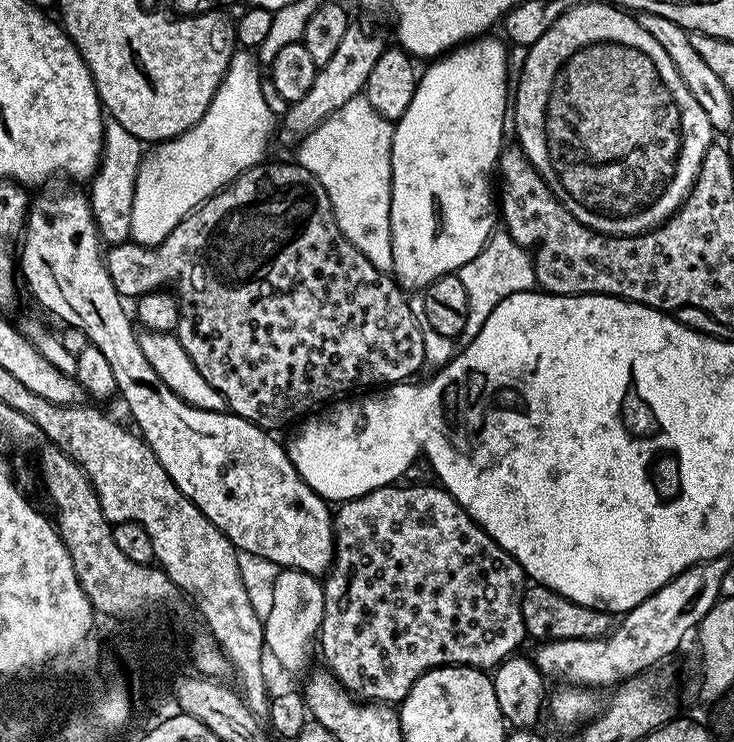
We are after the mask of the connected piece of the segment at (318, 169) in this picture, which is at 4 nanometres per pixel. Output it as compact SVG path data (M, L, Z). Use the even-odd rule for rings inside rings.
M363 94L350 98L346 106L327 116L324 121L299 141L295 159L326 190L332 203L334 218L346 239L374 266L378 271L388 274L394 266L394 250L392 249L392 235L390 234L390 198L392 197L392 130L393 121L382 118L374 106Z

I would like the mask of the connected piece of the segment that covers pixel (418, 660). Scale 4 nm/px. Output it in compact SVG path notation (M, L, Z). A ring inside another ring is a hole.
M412 484L409 488L400 488L401 486L376 488L356 500L341 503L334 512L332 534L336 537L336 550L332 557L332 567L322 580L324 617L318 633L318 652L320 648L321 654L324 655L323 667L336 677L340 687L361 702L395 705L407 696L413 682L423 672L429 672L432 668L463 666L481 670L495 669L496 665L507 660L519 649L516 647L526 640L520 605L520 596L526 587L523 566L506 550L502 550L502 546L498 546L498 542L494 542L494 538L490 538L490 534L484 532L483 528L469 516L468 511L444 487L432 484Z

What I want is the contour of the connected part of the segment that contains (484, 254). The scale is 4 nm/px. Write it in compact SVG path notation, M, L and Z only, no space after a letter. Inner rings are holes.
M506 230L493 231L484 243L484 248L470 262L460 267L459 276L462 278L462 286L466 286L466 298L470 298L470 314L466 314L466 326L463 339L469 341L475 338L478 330L486 326L486 318L494 314L494 306L510 294L519 292L531 292L537 287L534 266L528 249L514 242L514 238Z

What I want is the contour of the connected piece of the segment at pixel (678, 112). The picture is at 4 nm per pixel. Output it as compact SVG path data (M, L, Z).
M577 3L570 9L538 42L534 42L525 51L522 61L524 69L520 72L520 85L514 88L514 116L516 112L516 136L518 146L523 149L528 161L538 170L538 174L546 182L546 186L570 210L578 222L582 222L592 232L600 232L603 236L641 236L657 228L665 220L669 220L684 204L684 199L692 192L700 173L704 155L714 143L712 136L712 120L700 100L688 89L682 73L676 69L672 56L660 45L658 37L652 30L638 26L636 16L629 14L623 7L611 8L608 4Z

